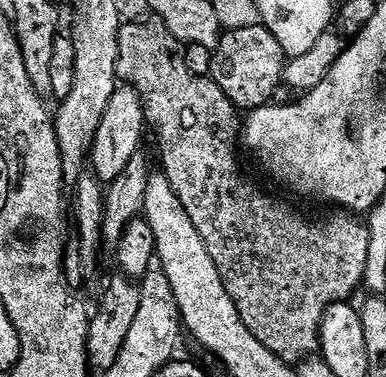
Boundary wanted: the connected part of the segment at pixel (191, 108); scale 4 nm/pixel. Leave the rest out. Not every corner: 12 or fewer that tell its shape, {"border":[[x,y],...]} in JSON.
{"border":[[159,19],[117,73],[249,333],[288,361],[363,287],[369,229],[239,176],[241,119]]}

